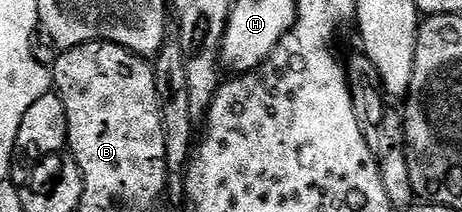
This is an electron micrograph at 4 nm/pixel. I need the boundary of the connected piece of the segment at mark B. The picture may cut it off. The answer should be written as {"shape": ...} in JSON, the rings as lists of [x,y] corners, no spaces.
{"shape":[[[88,41],[82,45],[76,45],[70,49],[58,52],[56,54],[57,62],[52,62],[51,72],[55,82],[55,89],[61,92],[61,97],[65,100],[65,110],[63,116],[66,123],[69,124],[67,149],[72,153],[74,149],[77,152],[71,156],[75,158],[81,157],[77,162],[76,168],[79,169],[85,165],[85,170],[81,173],[89,173],[89,185],[166,185],[166,178],[170,172],[168,165],[165,162],[165,145],[164,145],[164,131],[162,129],[163,118],[163,100],[157,94],[157,83],[159,77],[155,72],[154,66],[150,64],[146,58],[138,57],[135,53],[130,53],[129,50],[119,47],[111,41]]]}

